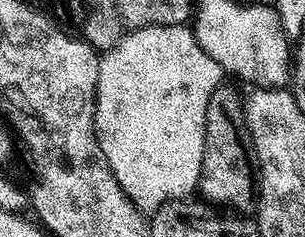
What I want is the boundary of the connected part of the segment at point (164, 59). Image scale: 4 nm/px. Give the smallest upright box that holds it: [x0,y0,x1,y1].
[93,25,223,216]

